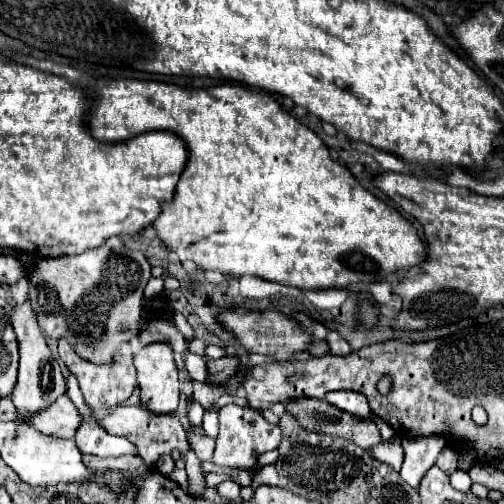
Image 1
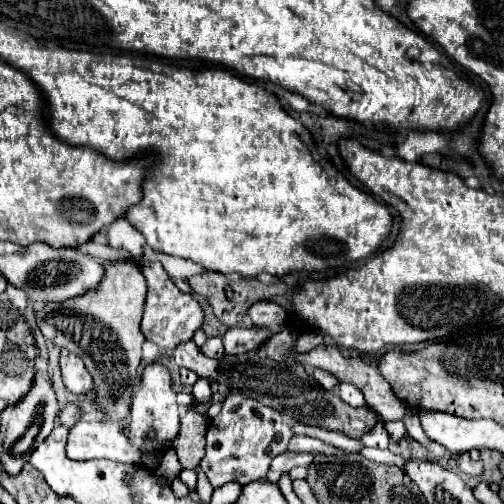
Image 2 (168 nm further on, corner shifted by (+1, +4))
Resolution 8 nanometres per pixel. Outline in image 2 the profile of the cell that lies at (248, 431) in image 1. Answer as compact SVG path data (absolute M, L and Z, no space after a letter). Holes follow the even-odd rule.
M230 392L222 406L222 412L208 422L206 454L200 460L200 468L206 472L214 488L236 480L240 484L266 480L272 458L288 450L288 442L294 436L292 426L294 420L286 414L264 406L254 398Z

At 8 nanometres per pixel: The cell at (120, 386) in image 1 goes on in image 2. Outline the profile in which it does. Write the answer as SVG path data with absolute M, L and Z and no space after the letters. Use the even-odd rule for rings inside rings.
M62 350L60 352L60 370L62 370L64 384L72 394L86 394L92 390L92 376L88 374L86 366L82 364L82 360L76 354Z

